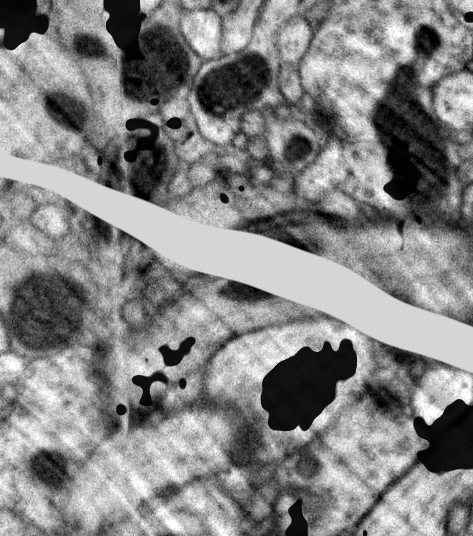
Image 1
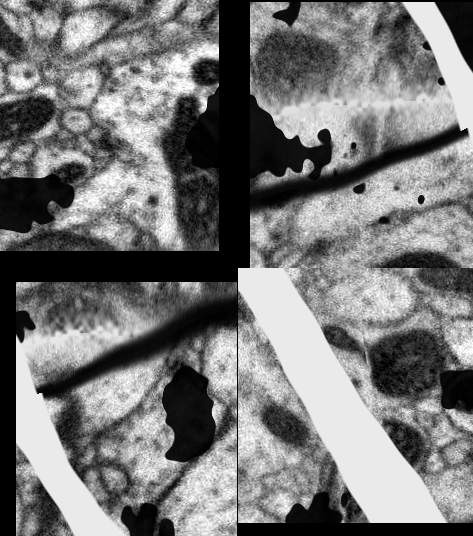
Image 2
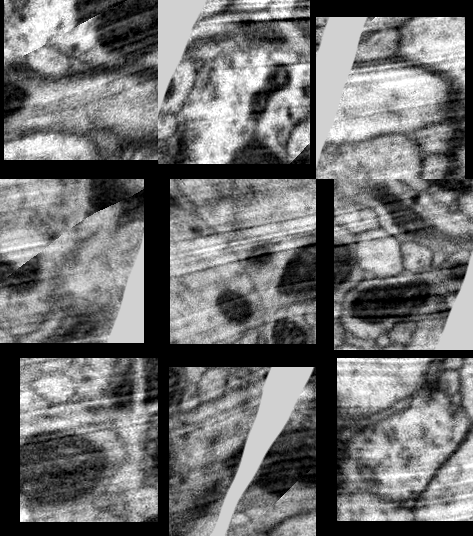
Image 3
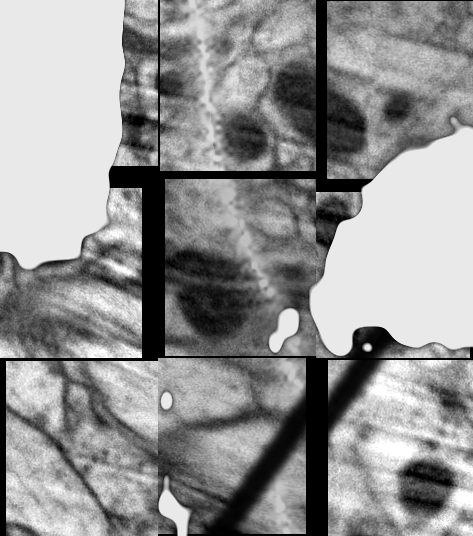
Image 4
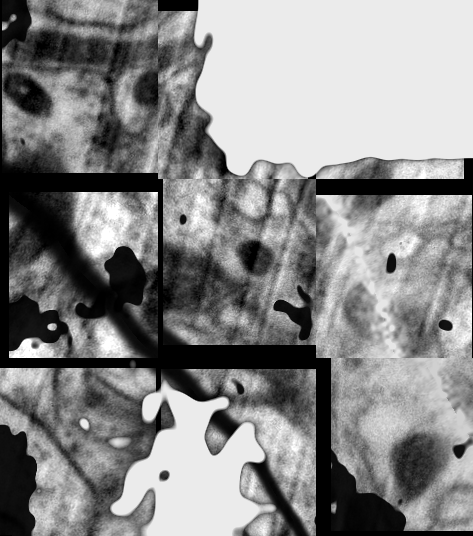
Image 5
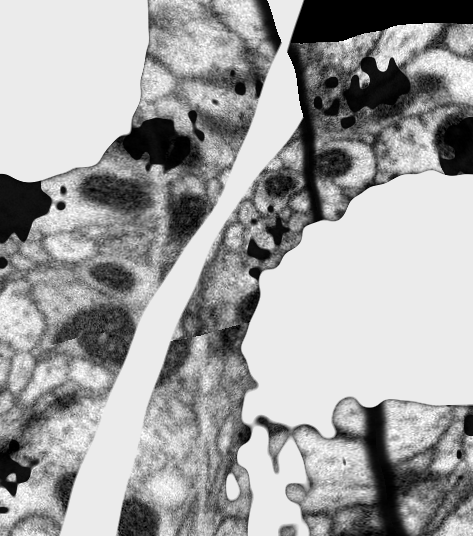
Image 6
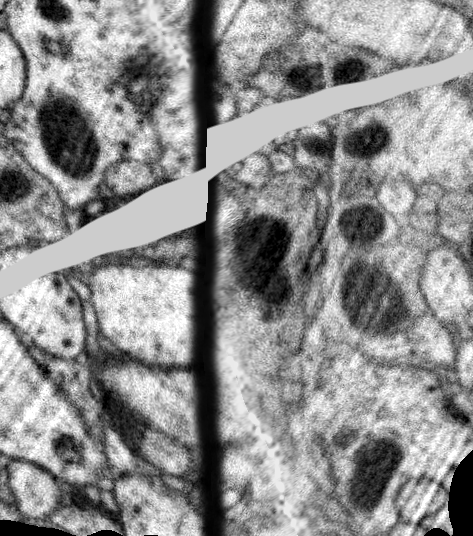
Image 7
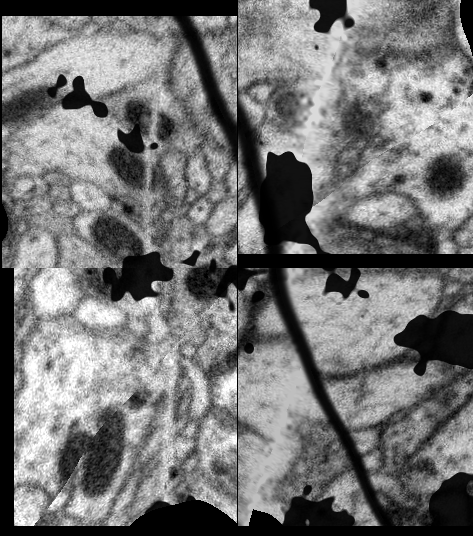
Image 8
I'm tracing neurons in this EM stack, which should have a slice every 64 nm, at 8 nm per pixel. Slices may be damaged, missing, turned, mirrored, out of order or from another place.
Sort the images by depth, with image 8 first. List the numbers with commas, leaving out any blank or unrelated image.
8, 7, 6, 5, 4, 3, 2, 1

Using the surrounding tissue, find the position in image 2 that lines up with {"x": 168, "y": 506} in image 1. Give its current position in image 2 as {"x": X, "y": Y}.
{"x": 407, "y": 228}

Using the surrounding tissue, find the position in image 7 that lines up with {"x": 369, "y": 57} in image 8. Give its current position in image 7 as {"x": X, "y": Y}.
{"x": 124, "y": 5}

